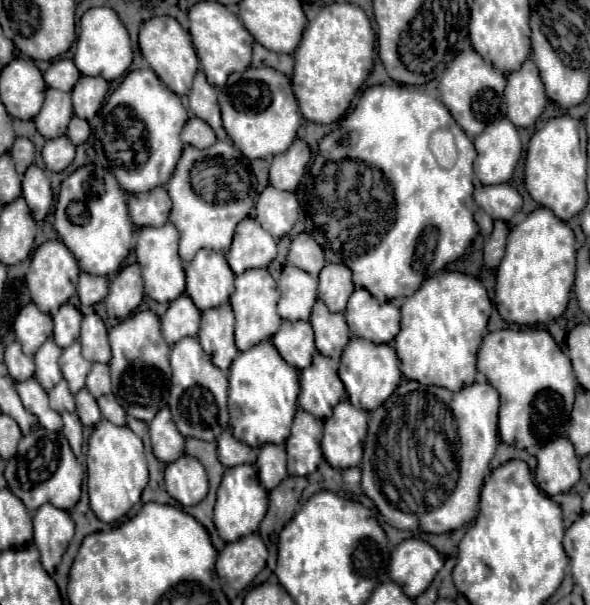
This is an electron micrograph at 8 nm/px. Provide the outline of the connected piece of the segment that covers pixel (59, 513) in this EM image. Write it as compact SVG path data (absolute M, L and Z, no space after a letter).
M45 503L33 515L33 527L35 545L41 553L41 563L47 573L53 573L73 539L73 521L67 511Z

